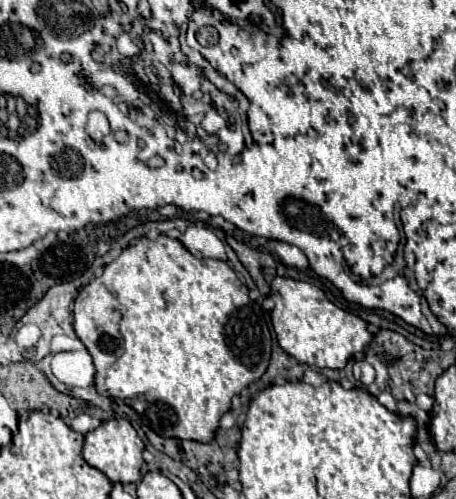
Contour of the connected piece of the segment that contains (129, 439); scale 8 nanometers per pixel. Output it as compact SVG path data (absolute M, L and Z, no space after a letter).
M110 419L86 435L82 453L84 453L86 463L100 469L112 483L138 483L140 469L144 465L142 451L144 451L144 443L138 437L136 429L130 425L130 421L128 419Z

